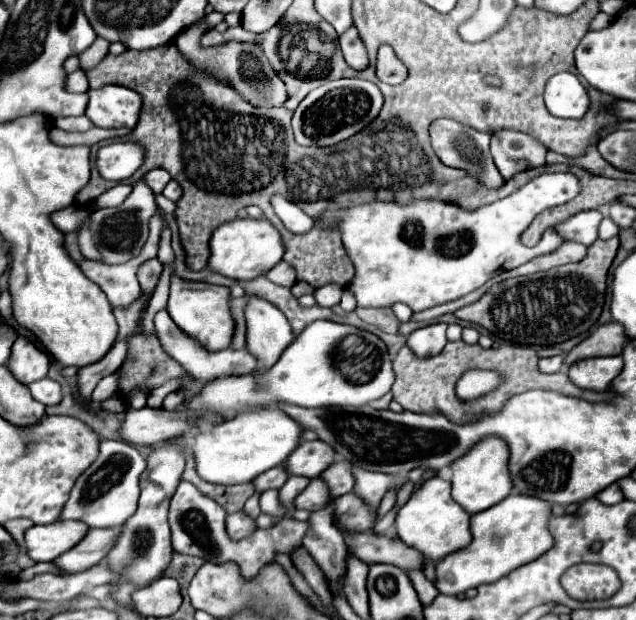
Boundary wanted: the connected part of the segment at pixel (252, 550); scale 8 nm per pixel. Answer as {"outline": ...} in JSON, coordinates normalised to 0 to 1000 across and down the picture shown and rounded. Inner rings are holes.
{"outline":[[[285,776],[278,785],[278,795],[272,798],[269,821],[266,821],[266,844],[269,844],[269,860],[272,860],[272,885],[288,895],[303,895],[303,898],[319,898],[329,908],[373,908],[379,931],[385,937],[395,937],[407,927],[407,921],[432,908],[436,892],[458,892],[473,882],[473,869],[480,866],[486,847],[483,840],[464,840],[464,837],[442,837],[423,853],[404,853],[398,863],[369,873],[357,863],[354,853],[354,821],[341,815],[335,805],[322,802],[313,789],[307,789],[297,776]]]}

